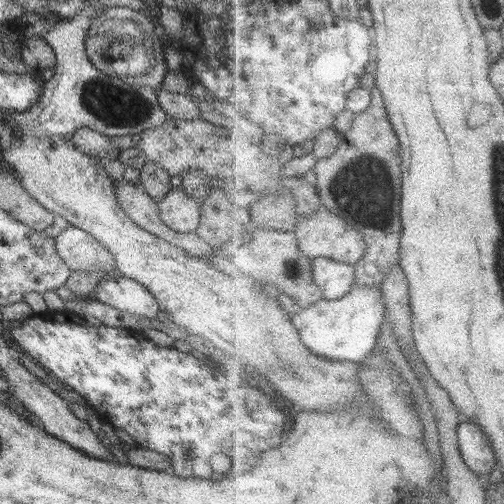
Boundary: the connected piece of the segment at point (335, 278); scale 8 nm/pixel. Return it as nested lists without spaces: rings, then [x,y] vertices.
[[[324,257],[314,260],[316,283],[324,290],[324,299],[344,299],[358,282],[356,266]]]

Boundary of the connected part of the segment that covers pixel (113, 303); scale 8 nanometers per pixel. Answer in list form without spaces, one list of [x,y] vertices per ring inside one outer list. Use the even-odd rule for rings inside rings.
[[[118,274],[100,280],[93,291],[92,299],[118,311],[150,320],[159,311],[158,302],[148,289]]]

